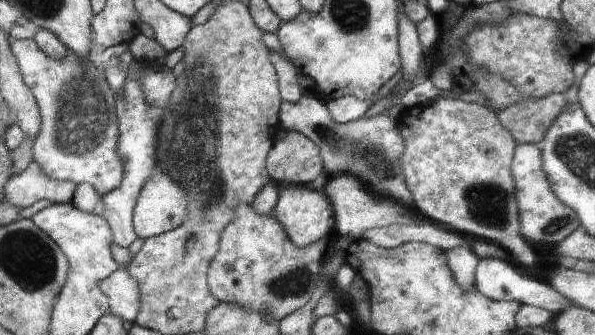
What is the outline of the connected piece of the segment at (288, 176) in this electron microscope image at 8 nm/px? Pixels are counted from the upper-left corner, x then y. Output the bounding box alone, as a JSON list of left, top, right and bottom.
[268,131,324,185]

